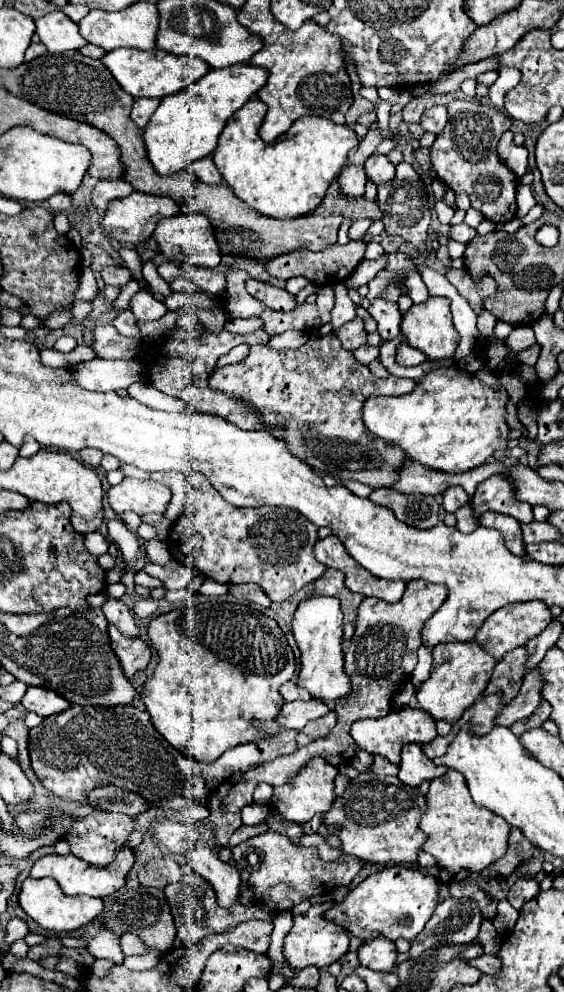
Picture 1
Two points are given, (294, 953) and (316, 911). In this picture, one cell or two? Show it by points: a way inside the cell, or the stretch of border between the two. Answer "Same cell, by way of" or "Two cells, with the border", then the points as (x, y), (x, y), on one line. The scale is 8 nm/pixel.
Same cell, by way of (306, 934)

